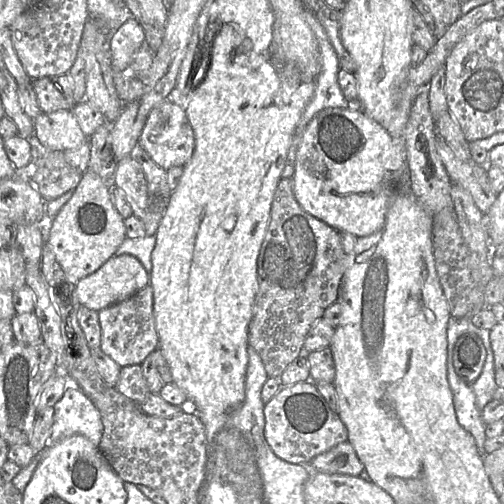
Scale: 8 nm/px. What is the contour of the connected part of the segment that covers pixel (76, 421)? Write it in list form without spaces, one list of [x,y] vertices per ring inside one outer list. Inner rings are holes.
[[[70,381],[63,396],[54,405],[54,422],[49,444],[77,434],[98,445],[103,434],[103,423],[91,399]]]

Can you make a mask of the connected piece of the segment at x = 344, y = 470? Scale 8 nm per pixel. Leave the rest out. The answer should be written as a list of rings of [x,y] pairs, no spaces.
[[[346,441],[315,456],[309,463],[312,471],[359,476],[364,466],[352,445]]]

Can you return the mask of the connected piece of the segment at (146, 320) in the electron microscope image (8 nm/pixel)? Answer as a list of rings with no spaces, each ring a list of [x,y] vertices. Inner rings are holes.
[[[150,284],[124,301],[98,312],[101,328],[100,348],[120,367],[141,365],[144,359],[159,347],[153,314],[153,290]]]

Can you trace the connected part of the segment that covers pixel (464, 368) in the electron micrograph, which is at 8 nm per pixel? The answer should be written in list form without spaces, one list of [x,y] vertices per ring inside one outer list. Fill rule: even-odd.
[[[474,333],[459,337],[453,349],[453,367],[457,376],[471,385],[480,375],[486,358],[482,340]]]

